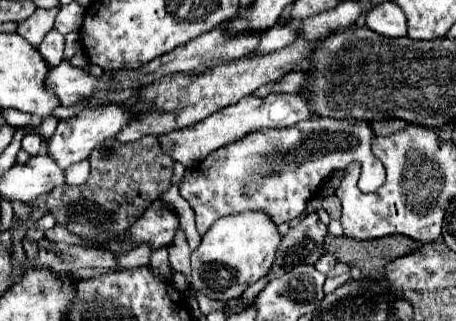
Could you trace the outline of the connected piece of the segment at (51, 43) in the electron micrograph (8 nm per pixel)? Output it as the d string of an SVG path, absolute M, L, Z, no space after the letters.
M51 30L37 50L49 66L57 66L63 62L63 48L65 48L63 34L59 34L57 30Z

